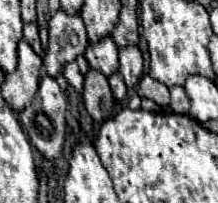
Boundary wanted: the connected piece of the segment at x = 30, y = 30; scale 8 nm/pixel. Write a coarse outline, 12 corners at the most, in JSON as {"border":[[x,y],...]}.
{"border":[[36,23],[24,25],[24,39],[42,55]]}

